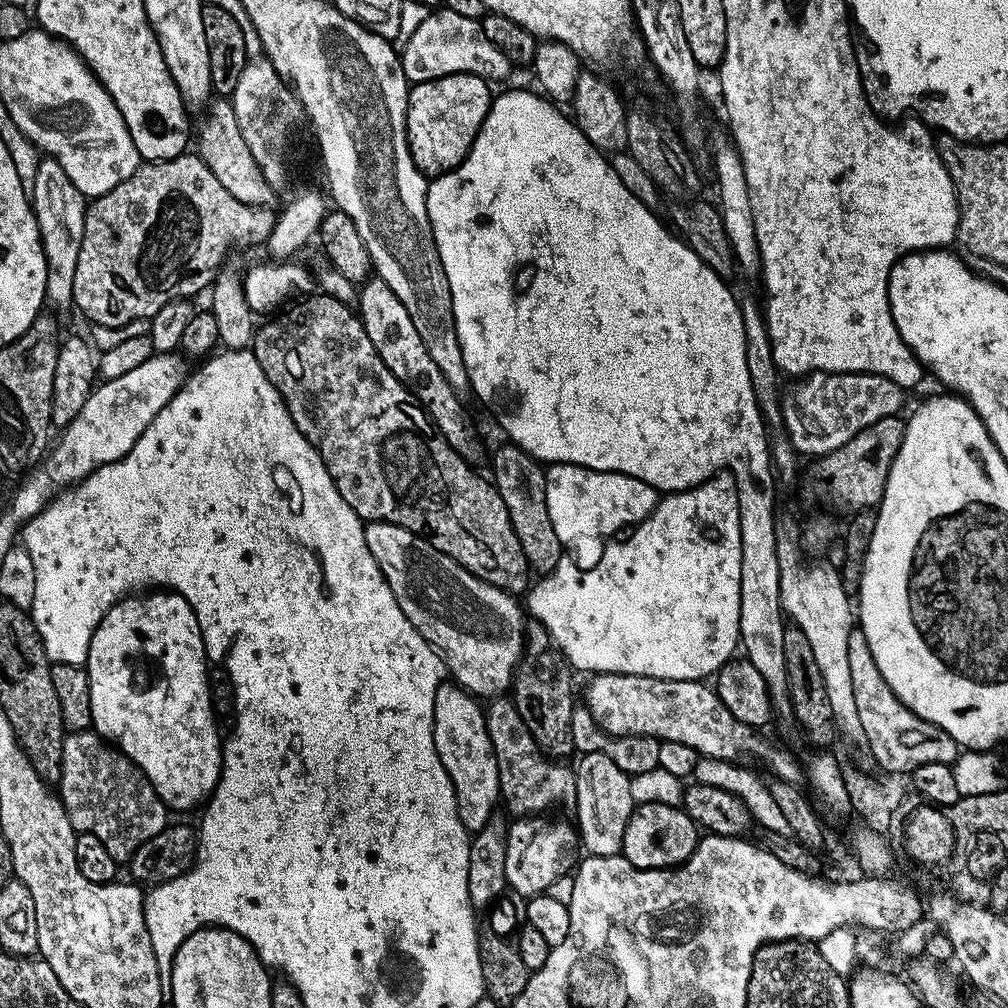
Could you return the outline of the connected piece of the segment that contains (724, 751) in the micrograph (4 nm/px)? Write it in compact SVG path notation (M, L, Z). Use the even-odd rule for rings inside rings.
M601 672L593 675L584 692L583 703L590 710L592 719L610 736L653 736L658 741L682 742L690 746L701 757L723 762L752 762L748 760L764 760L764 764L777 780L793 786L805 779L806 772L796 761L796 756L788 748L780 744L771 744L757 729L746 726L726 710L722 698L718 698L715 687L698 680L671 680L670 678L650 678L634 674L618 674L617 672Z

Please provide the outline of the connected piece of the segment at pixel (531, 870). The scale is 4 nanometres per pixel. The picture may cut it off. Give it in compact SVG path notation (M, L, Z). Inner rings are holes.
M543 815L530 816L527 818L516 818L508 824L508 841L506 842L506 882L508 883L508 888L511 889L513 893L517 896L523 896L525 898L531 898L534 896L543 896L547 893L548 889L555 888L561 883L560 880L564 875L567 877L569 873L577 867L578 855L576 856L576 848L578 850L578 832L575 827L570 823L567 824L564 820L548 820L552 818L545 818Z

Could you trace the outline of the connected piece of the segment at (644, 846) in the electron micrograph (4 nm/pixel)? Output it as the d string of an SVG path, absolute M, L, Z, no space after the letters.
M637 804L626 824L622 855L636 868L675 868L696 850L698 826L675 804Z

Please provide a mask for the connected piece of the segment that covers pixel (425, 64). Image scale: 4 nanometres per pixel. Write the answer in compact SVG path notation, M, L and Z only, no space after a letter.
M441 7L440 12L427 13L424 21L402 45L399 53L400 65L404 76L412 84L421 84L427 80L440 80L443 76L454 74L474 74L486 81L500 80L514 68L512 61L486 38L480 20L454 14L454 10Z

